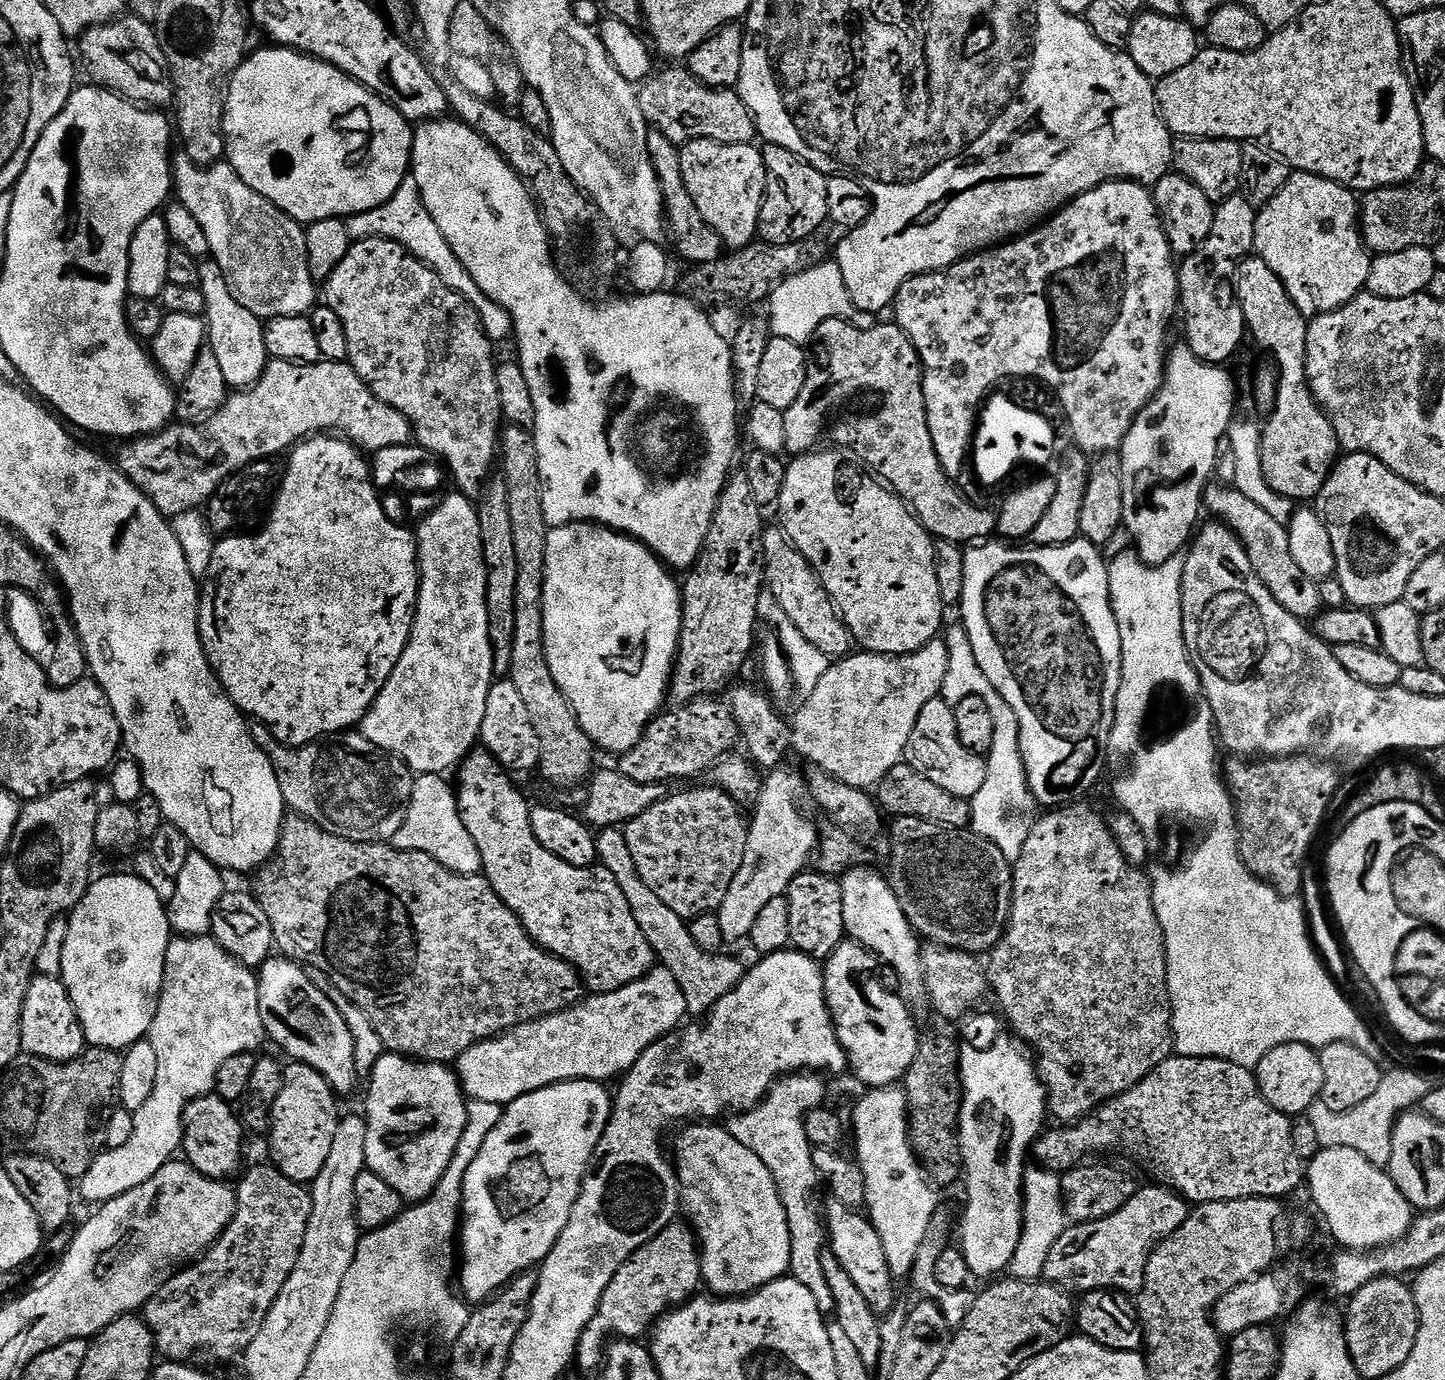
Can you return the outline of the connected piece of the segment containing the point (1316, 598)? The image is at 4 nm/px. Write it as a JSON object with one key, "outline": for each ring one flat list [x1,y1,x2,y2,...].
{"outline":[[1209,486,1204,489,1203,507,1213,512,1219,523,1225,524,1240,540,1246,550,1250,564,1254,566,1256,576,1274,594,1278,606,1290,610,1299,620,1308,622,1320,615,1320,590,1317,581,1308,580,1302,574,1298,562,1294,562,1294,554,1290,554,1290,538,1285,524,1278,522,1258,506,1258,502,1250,502,1246,494,1242,494,1235,486]]}

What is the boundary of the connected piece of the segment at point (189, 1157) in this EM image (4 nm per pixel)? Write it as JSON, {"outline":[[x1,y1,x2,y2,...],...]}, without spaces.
{"outline":[[203,1096,186,1106,182,1156,195,1172,201,1172,211,1180,227,1181,232,1178,228,1176,235,1177,241,1171,240,1163,244,1160,244,1136,246,1129,237,1109,220,1096]]}

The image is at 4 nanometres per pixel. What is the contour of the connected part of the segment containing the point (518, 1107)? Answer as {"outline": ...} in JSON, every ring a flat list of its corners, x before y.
{"outline":[[564,1080,530,1094,522,1094,522,1098,507,1104,498,1126,486,1134,486,1142,482,1142,478,1158,470,1162,466,1172,462,1227,458,1232,462,1245,462,1271,458,1280,463,1295,469,1301,488,1300,516,1277,543,1265,544,1259,552,1253,568,1224,574,1202,580,1197,588,1164,612,1113,613,1097,604,1088,607,1087,599,1080]]}

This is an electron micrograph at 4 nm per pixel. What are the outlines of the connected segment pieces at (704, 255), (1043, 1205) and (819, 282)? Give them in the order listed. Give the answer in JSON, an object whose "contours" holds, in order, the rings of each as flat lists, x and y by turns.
{"contours":[[[649,129,647,148,650,150,651,160,654,162,655,172,659,176,663,188,666,222,671,236,674,238,676,248,680,255,692,260,693,265,712,264,723,257,724,247,717,232,709,227,708,223,698,214,698,206,694,206,694,198,686,190,682,180,682,168,679,147,672,140,656,129]],[[1039,1166,1025,1171,1022,1181,1022,1205,1024,1204,1024,1229,1018,1232,1018,1250,1010,1262,1008,1272,1014,1280,1035,1280,1043,1277,1046,1258,1058,1242,1066,1227,1064,1194,1060,1190,1061,1177]],[[835,262,815,264,804,272,786,278,768,297,766,307,771,335,786,338,795,344,807,345,818,326,827,320,847,320,856,328,870,328,874,323,873,313,863,312,854,306,840,265]]]}

